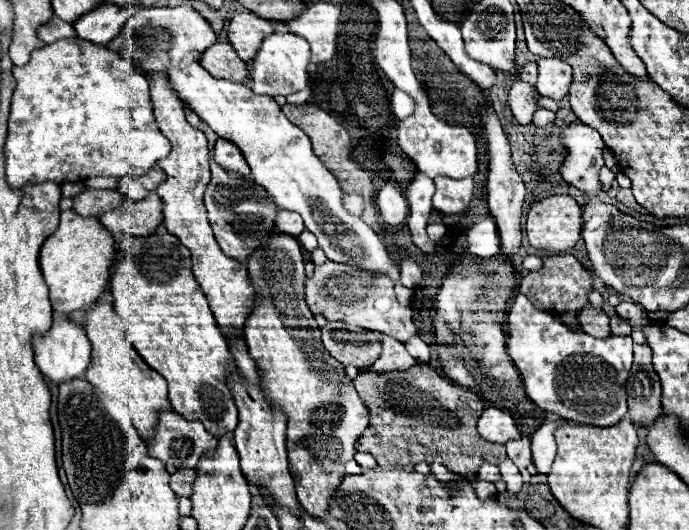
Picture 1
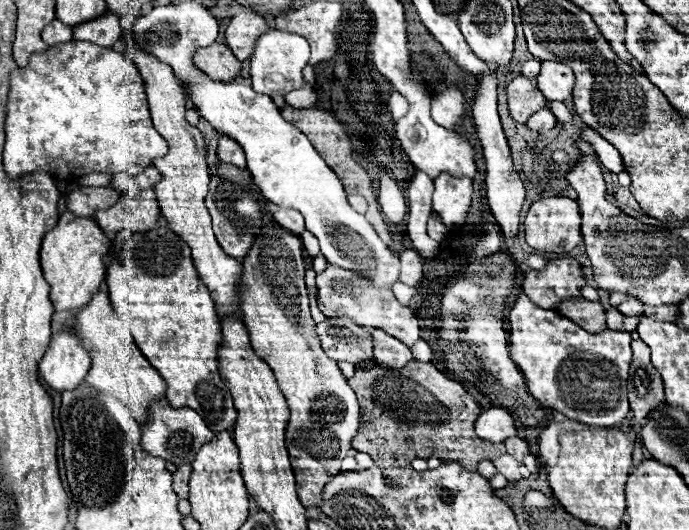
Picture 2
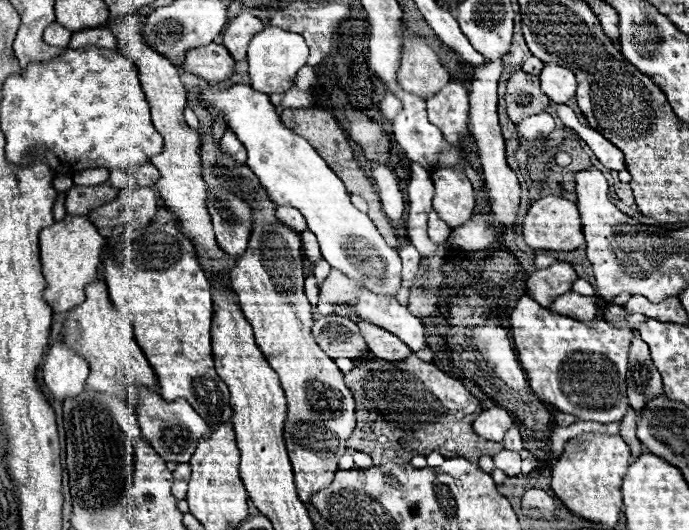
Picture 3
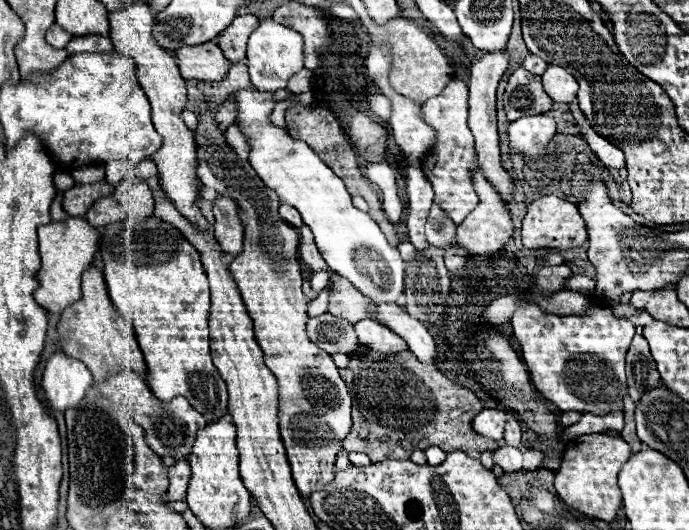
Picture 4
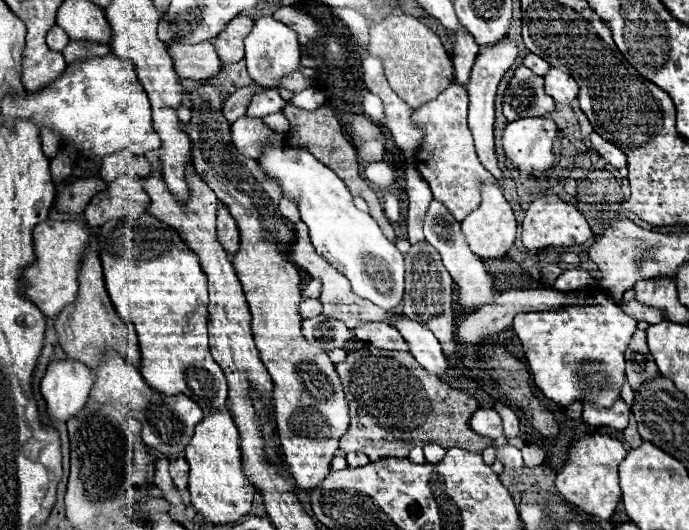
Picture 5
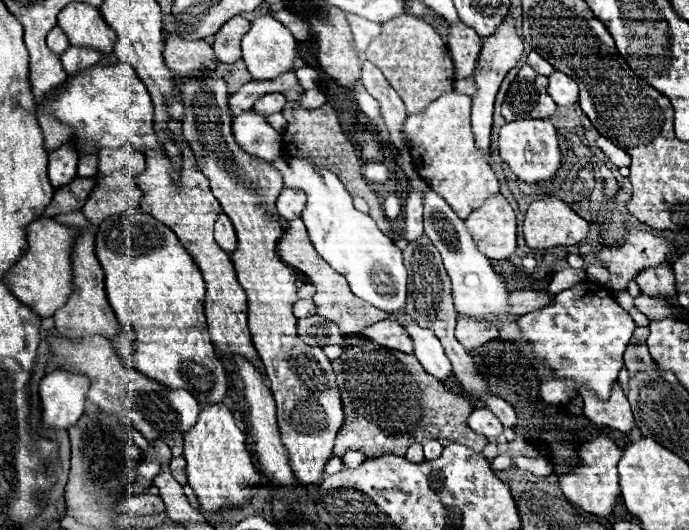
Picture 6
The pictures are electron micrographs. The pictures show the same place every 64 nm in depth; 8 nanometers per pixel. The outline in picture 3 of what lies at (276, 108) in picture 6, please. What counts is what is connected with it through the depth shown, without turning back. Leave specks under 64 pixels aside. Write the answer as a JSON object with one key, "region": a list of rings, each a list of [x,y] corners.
{"region":[[[236,84],[230,88],[204,88],[200,92],[200,100],[206,110],[210,110],[212,120],[222,116],[228,130],[232,130],[246,146],[246,164],[258,176],[270,200],[274,200],[276,206],[294,206],[304,214],[308,228],[320,242],[324,260],[346,276],[362,280],[368,290],[396,296],[400,286],[398,250],[390,248],[372,220],[352,206],[342,180],[326,166],[308,140],[304,136],[296,136],[296,132],[282,124],[270,96],[256,92],[250,86]]]}

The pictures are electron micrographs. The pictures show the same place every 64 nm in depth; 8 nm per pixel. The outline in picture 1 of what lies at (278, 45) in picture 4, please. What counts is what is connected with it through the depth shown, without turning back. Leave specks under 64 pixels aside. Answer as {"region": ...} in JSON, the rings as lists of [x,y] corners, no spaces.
{"region":[[[284,32],[272,34],[262,42],[252,66],[252,90],[268,96],[288,96],[298,90],[304,90],[308,84],[308,64],[310,64],[310,46],[304,38]]]}

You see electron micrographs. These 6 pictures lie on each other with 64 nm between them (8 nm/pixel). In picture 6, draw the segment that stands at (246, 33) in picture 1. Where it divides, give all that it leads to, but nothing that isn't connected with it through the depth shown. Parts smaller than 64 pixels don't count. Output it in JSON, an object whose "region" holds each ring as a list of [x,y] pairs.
{"region":[[[240,14],[234,16],[234,18],[230,18],[230,20],[220,28],[220,32],[216,34],[216,40],[214,40],[214,44],[212,44],[218,62],[234,64],[236,60],[242,58],[240,42],[242,42],[242,36],[246,36],[248,30],[250,30],[250,20],[246,20],[246,18],[240,16]]]}

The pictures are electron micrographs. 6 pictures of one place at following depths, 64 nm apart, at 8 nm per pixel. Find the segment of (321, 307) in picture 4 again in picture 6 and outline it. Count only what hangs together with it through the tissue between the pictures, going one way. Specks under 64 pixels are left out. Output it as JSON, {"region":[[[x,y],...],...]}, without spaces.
{"region":[[[298,300],[298,302],[294,304],[294,314],[296,314],[298,318],[306,318],[306,316],[316,314],[314,308],[316,308],[314,300]]]}

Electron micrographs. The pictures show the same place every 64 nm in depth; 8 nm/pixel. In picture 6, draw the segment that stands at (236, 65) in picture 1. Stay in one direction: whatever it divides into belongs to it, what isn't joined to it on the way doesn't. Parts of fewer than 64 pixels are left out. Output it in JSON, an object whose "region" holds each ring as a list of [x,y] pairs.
{"region":[[[166,34],[164,60],[174,74],[184,78],[200,76],[202,72],[214,72],[218,64],[212,46],[204,40],[186,42],[172,34]]]}

